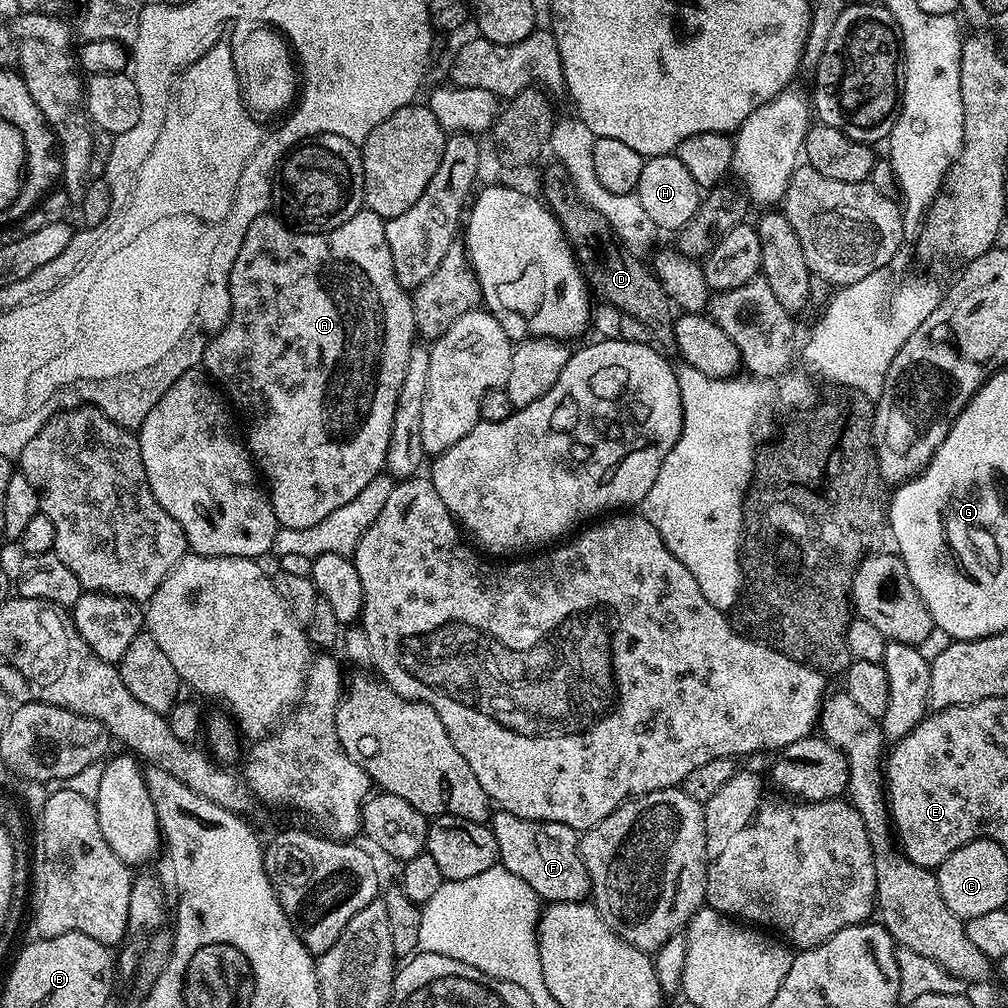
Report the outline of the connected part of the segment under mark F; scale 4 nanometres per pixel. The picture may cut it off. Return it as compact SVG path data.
M499 810L493 811L490 827L498 842L499 863L510 870L510 874L518 874L518 878L522 878L541 901L557 904L589 899L592 883L580 857L577 829L558 822L518 818Z

